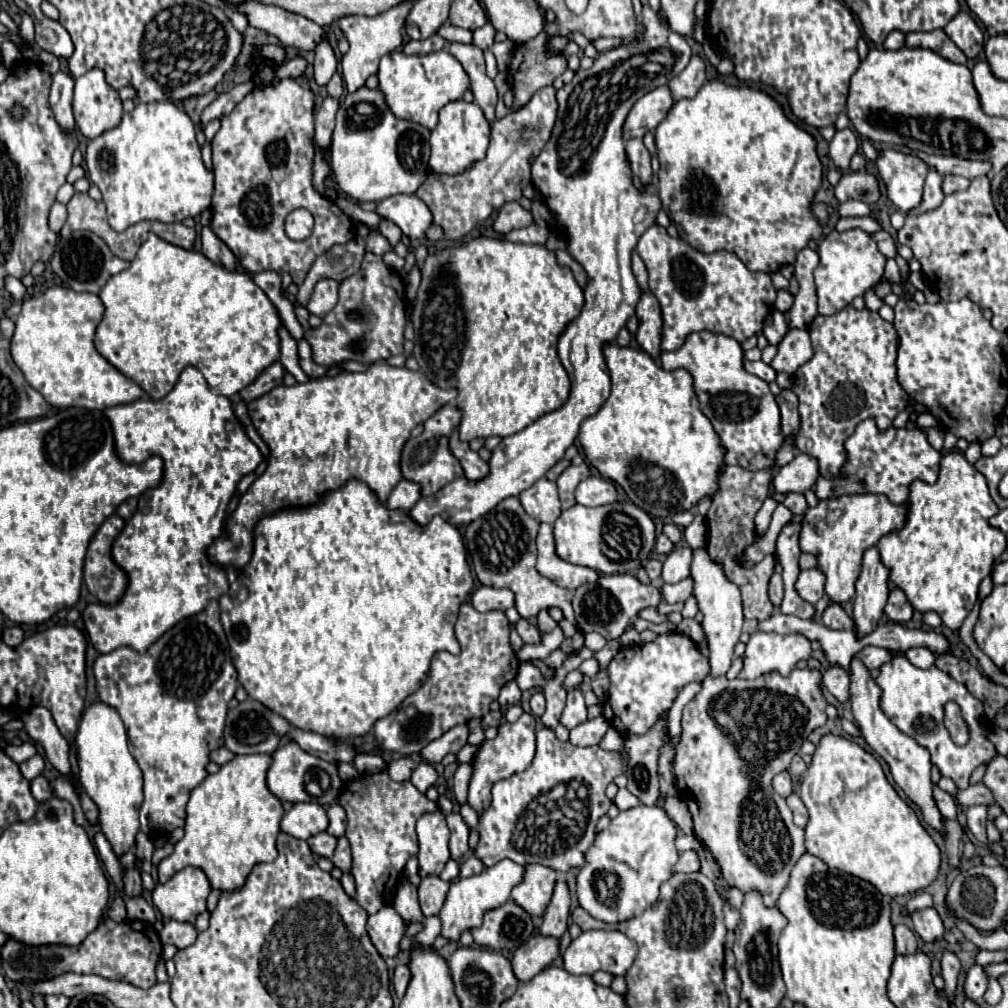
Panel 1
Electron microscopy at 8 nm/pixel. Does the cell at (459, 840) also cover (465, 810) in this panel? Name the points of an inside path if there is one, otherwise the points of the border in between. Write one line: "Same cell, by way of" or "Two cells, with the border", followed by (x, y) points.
Two cells, with the border (457, 810), (460, 812), (460, 815), (462, 816), (464, 823), (466, 823), (469, 829), (468, 843), (470, 853)

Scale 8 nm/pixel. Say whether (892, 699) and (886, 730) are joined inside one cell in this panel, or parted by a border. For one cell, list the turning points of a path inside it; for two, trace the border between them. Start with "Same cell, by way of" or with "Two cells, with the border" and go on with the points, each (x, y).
Two cells, with the border (875, 678), (876, 683), (882, 688), (882, 698), (880, 699), (882, 711), (900, 731), (910, 735), (920, 745), (926, 747), (930, 752), (933, 764)

